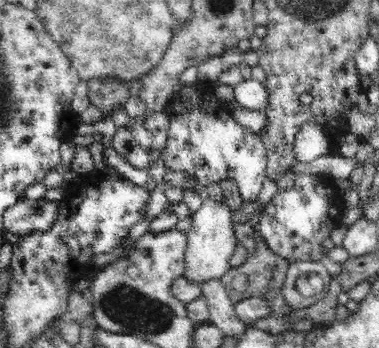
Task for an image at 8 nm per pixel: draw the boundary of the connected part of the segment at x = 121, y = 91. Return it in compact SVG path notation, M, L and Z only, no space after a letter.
M119 79L91 80L88 84L88 99L104 115L117 106L123 108L131 97L129 90L131 90L131 84L121 83Z

